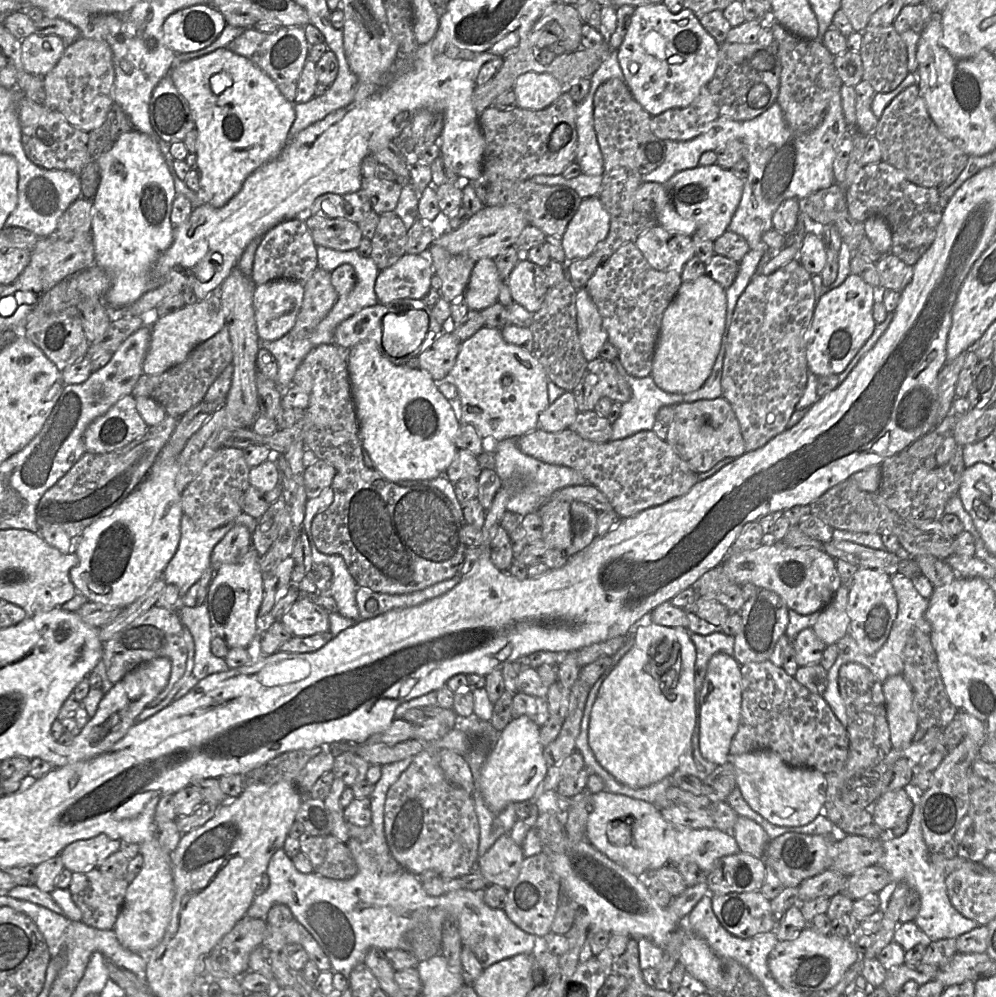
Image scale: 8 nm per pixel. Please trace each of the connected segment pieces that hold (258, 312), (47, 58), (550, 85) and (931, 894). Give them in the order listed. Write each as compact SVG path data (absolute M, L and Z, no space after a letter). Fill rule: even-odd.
M279 279L256 285L253 306L259 338L274 341L290 332L303 297L304 284L299 281Z
M31 34L21 43L24 69L33 75L44 77L58 63L67 44L57 35Z
M526 72L512 87L517 107L542 110L550 106L565 90L565 86L549 73Z
M920 800L919 803L914 804L907 831L899 837L884 836L882 847L883 855L878 864L889 872L893 885L905 883L909 888L918 892L920 909L914 921L931 941L945 938L957 939L979 925L975 920L963 916L952 905L945 883L945 872L929 860L930 850L925 843L920 820Z

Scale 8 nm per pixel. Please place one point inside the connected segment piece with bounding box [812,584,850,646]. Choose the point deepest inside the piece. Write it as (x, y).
(832, 624)

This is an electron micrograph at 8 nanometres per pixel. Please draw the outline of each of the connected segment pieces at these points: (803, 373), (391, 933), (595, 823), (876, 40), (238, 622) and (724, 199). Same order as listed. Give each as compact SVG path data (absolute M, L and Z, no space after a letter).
M796 259L769 275L755 275L737 301L728 331L721 388L722 397L730 403L739 422L746 452L761 448L785 431L803 395L808 379L807 333L814 310L815 292L811 274Z
M406 757L396 762L387 763L381 766L381 777L374 784L374 790L369 799L372 812L373 836L366 842L360 842L355 838L349 839L346 843L357 864L357 873L345 880L335 880L320 876L314 872L304 874L299 872L287 856L283 848L277 850L271 857L267 875L270 878L270 885L266 892L253 899L246 915L250 918L266 919L266 916L276 904L285 904L291 910L294 919L301 923L315 938L318 944L327 954L332 965L332 971L343 974L349 981L351 971L361 963L364 963L366 953L371 948L379 948L383 951L399 949L400 941L405 932L413 928L427 928L431 935L440 944L442 928L447 918L453 918L458 926L463 946L471 949L482 967L487 969L491 965L517 954L533 954L538 949L538 936L527 933L516 926L506 915L503 909L489 907L483 901L483 890L460 889L441 896L429 896L423 884L417 878L419 874L413 874L407 870L396 873L384 873L372 857L372 852L382 853L390 851L384 835L384 806L389 788L396 782L399 776L410 765L413 757Z
M607 791L592 794L592 801L593 810L586 829L587 841L640 878L662 866L675 866L681 861L694 862L704 872L709 873L717 859L740 852L731 833L673 824L664 819L661 809L653 803Z
M892 25L867 27L863 32L859 54L862 60L862 80L868 82L876 93L893 91L909 73L907 48Z
M252 547L235 564L219 567L208 586L206 606L213 634L219 636L229 648L247 649L258 633L258 612L263 600L263 573L259 556Z
M716 163L680 171L663 184L656 203L658 224L671 232L679 232L686 236L698 235L714 241L728 229L741 201L744 183L745 180L737 177L731 169L721 168Z

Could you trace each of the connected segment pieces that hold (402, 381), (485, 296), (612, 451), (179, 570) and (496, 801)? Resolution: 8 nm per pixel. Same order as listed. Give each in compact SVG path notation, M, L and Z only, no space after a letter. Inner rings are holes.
M372 341L360 342L349 349L347 368L359 437L363 449L374 463L374 469L394 483L428 480L444 474L458 451L455 437L461 421L455 406L439 391L430 373L421 368L406 367L405 364L394 364Z
M493 259L478 260L464 293L469 310L480 312L498 302L502 281Z
M537 428L518 438L517 446L522 453L544 463L566 466L579 472L588 484L599 489L607 497L613 510L621 519L632 517L647 508L682 496L698 482L697 473L688 466L666 440L660 439L653 430L639 431L617 441L596 443L583 439L570 429L551 433Z
M241 513L224 526L204 531L198 528L188 515L183 514L181 518L181 537L177 551L163 572L165 582L175 585L179 590L180 597L185 595L190 587L200 580L206 569L211 567L211 554L213 548L226 533L237 524L246 526L252 533L256 527L257 519L248 514Z
M523 715L507 724L487 756L479 779L480 792L490 808L503 810L511 803L527 801L534 797L548 770L543 751L540 727L529 717Z

